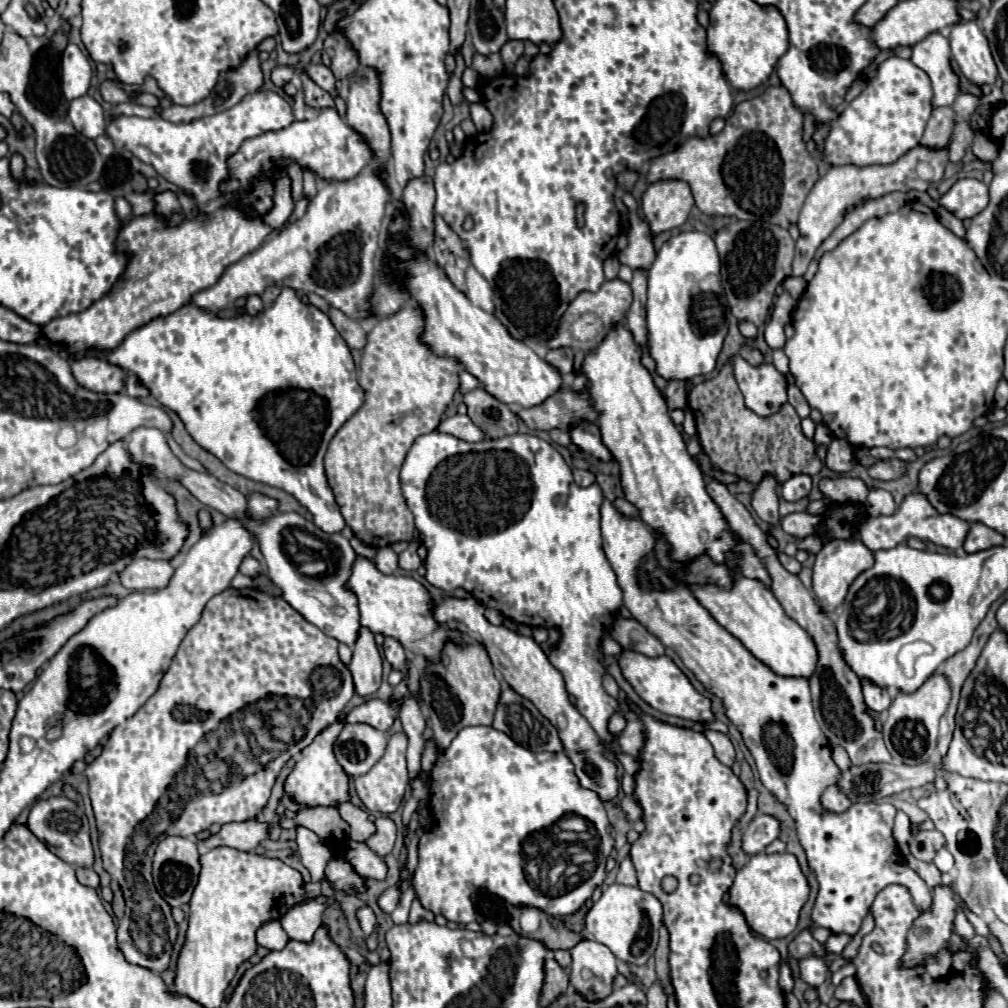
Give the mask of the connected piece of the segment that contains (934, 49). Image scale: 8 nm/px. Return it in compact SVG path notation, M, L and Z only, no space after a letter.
M930 34L912 46L912 58L918 68L926 70L934 86L932 108L952 106L958 96L958 76L950 68L950 46L942 34Z

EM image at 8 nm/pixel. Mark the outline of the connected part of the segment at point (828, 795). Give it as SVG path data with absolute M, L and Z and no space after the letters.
M828 786L824 790L824 794L820 796L820 802L822 802L822 808L826 812L832 812L832 814L842 814L850 808L850 800L836 788L836 786Z

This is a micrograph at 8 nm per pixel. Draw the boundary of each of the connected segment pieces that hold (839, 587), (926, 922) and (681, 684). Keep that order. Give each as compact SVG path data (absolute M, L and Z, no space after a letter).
M854 536L852 540L832 540L828 544L824 544L824 548L816 554L816 562L812 568L812 590L816 594L816 600L822 608L822 612L834 612L842 602L844 596L852 584L852 580L856 580L858 574L862 574L864 570L868 570L874 564L872 558L872 550L868 550L858 536Z
M936 886L930 910L926 910L908 932L908 952L904 956L906 966L920 964L928 954L936 954L948 944L956 910L958 902L952 888Z
M624 650L620 660L618 660L624 678L632 684L632 688L640 694L640 698L644 702L648 702L654 710L662 712L662 714L670 714L670 716L678 716L682 720L690 720L690 722L700 722L710 724L716 720L714 712L712 712L712 702L702 696L692 682L686 678L686 674L674 664L672 658L668 656L658 656L658 658L648 658L644 654L630 654L630 650Z

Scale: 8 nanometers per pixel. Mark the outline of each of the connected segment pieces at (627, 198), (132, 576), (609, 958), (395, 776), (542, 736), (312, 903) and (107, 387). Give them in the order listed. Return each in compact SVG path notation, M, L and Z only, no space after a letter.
M625 193L622 200L628 208L629 228L626 250L618 254L618 260L626 266L634 268L650 268L656 252L652 246L652 234L648 232L648 222L642 220L637 212L637 203L633 196Z
M132 560L128 568L120 574L122 586L128 590L162 590L174 576L174 566L164 560Z
M582 938L572 950L570 984L588 1000L600 1000L612 992L616 956L596 940Z
M394 734L388 740L386 746L386 754L374 764L374 768L370 770L368 778L364 780L364 776L356 776L354 778L354 786L356 786L356 794L362 800L362 804L370 810L370 812L380 812L380 814L392 814L400 808L406 786L408 786L408 768L406 768L406 746L408 746L408 738L404 734Z
M506 688L500 696L500 704L494 714L496 730L508 734L520 746L530 748L534 752L562 752L564 744L560 744L556 728L548 718L540 714L540 710L512 688Z
M308 898L304 904L298 904L292 910L288 910L280 918L280 924L292 940L308 944L314 940L314 932L322 924L324 908L326 908L326 898L318 898L318 900Z
M86 356L80 360L74 360L70 364L72 374L76 382L82 388L88 388L90 392L100 392L100 394L114 394L124 388L124 376L126 372L114 364L110 364L104 358L96 356Z

